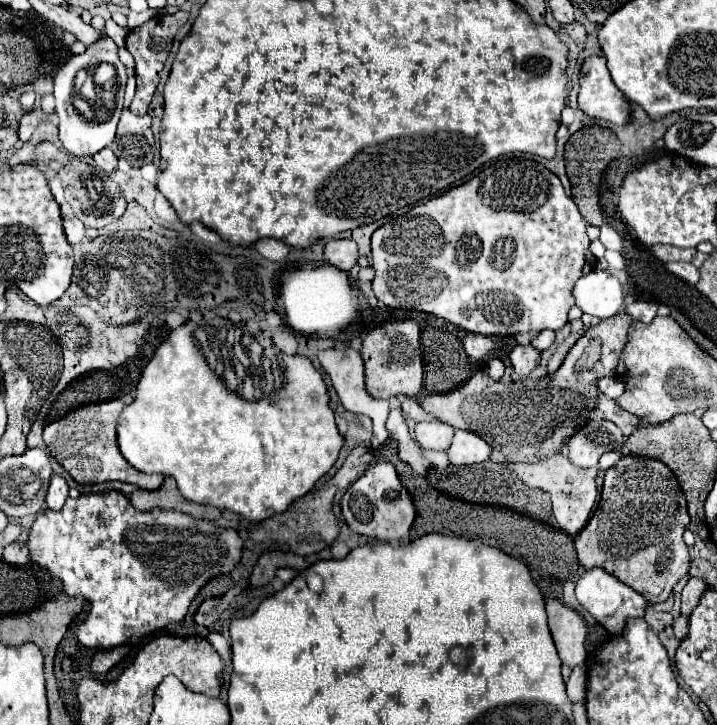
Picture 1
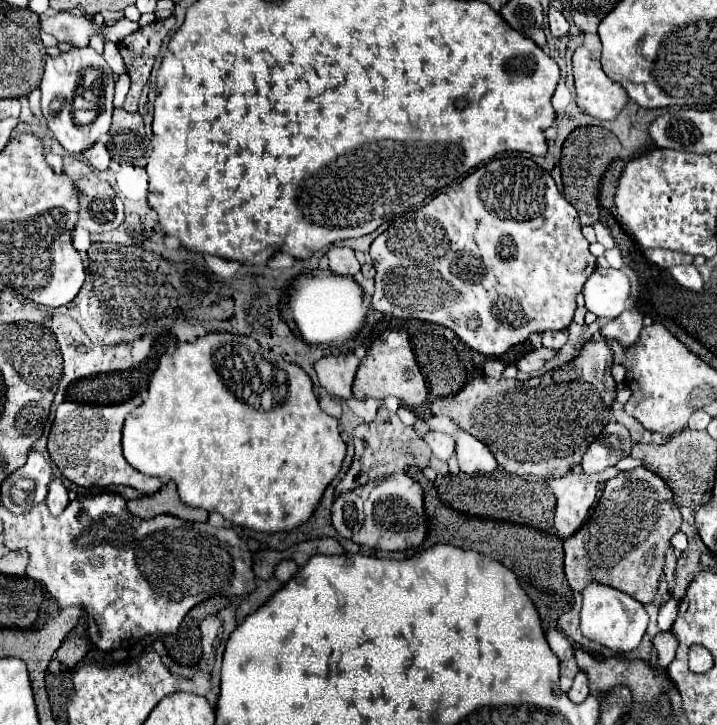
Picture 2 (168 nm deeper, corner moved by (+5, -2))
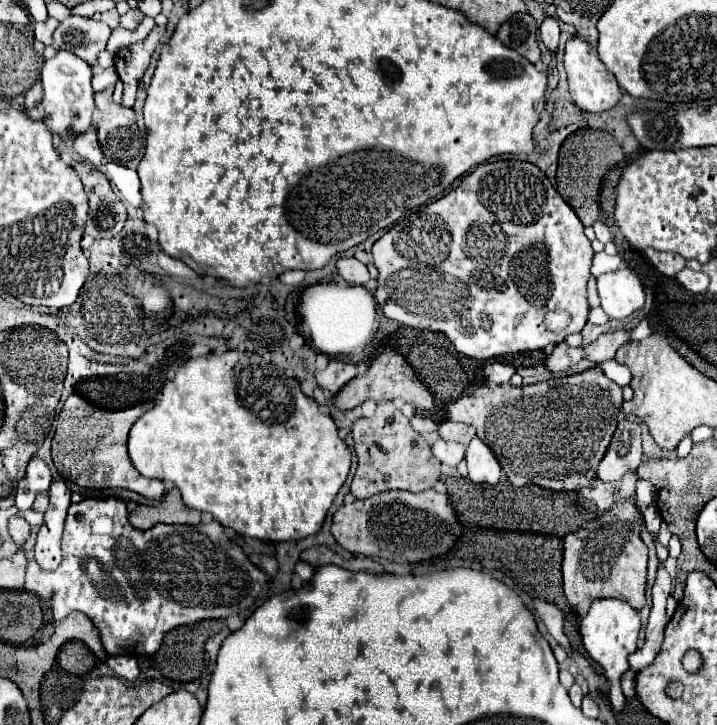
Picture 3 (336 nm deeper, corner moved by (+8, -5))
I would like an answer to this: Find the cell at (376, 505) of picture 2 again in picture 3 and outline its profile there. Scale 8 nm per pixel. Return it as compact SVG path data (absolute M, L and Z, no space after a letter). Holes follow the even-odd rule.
M394 489L394 491L384 491L378 495L372 495L362 501L356 499L352 503L342 505L334 513L334 519L332 519L332 535L340 543L340 547L344 547L346 551L350 551L354 555L382 557L382 559L390 559L396 563L416 563L416 561L424 561L424 559L442 555L454 547L460 533L462 533L462 527L456 521L448 495L440 495L434 489L426 489L420 493L408 493L402 489Z

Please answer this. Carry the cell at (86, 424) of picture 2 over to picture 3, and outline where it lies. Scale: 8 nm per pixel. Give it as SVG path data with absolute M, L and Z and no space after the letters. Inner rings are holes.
M70 395L58 413L58 427L52 439L52 461L56 465L56 471L78 487L122 487L136 491L148 499L160 499L164 495L164 483L158 479L142 477L134 469L126 449L130 427L150 407L154 407L154 401L132 405L132 409L96 409L96 405L90 405L80 395Z

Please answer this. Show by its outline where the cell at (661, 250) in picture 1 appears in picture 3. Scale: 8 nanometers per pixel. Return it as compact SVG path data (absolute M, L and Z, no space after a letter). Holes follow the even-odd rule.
M650 247L644 253L652 261L652 265L666 277L674 277L686 265L686 259L680 257L678 253L662 253L662 251L656 251Z

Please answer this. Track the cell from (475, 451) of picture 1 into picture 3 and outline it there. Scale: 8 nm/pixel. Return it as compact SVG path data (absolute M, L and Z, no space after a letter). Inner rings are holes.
M474 437L466 449L466 465L468 479L474 483L490 483L496 485L502 479L502 467L494 453L484 445L478 437Z

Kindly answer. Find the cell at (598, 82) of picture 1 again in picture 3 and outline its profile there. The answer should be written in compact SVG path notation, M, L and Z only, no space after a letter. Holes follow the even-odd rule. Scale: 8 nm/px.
M572 37L566 43L564 69L566 69L566 75L568 75L570 95L572 95L574 103L582 111L588 111L588 113L604 113L604 111L612 109L620 101L622 89L618 87L614 75L602 65L602 61L598 59L598 51L590 43L586 43L586 41L578 39L578 37Z

